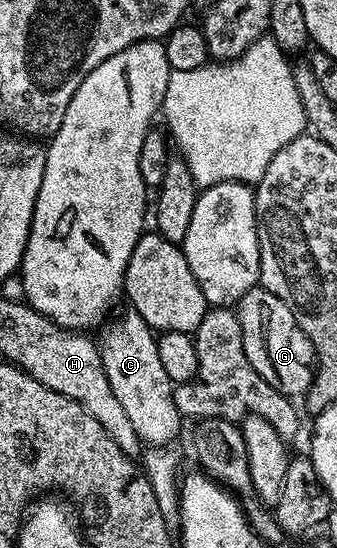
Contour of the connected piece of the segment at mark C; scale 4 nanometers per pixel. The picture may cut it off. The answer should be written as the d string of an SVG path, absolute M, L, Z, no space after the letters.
M123 309L119 317L111 316L100 329L102 339L97 346L103 360L104 374L141 444L146 447L173 446L184 424L182 412L176 407L174 398L176 386L168 379L160 363L155 330L135 309Z

